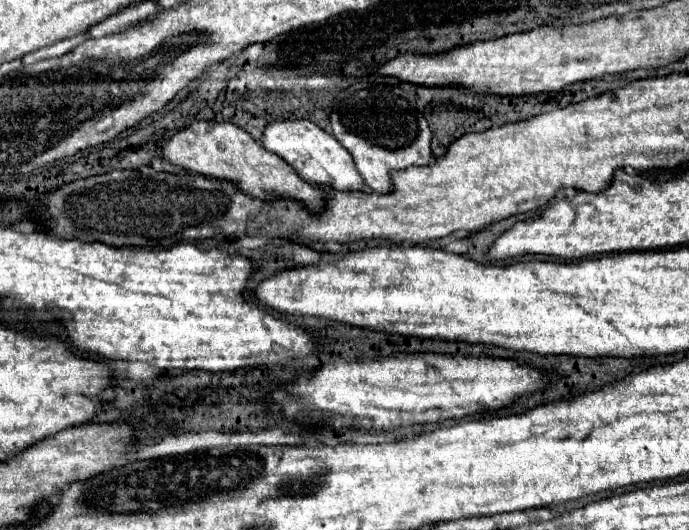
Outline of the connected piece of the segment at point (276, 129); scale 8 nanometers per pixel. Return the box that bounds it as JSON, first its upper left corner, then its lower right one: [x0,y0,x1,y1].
[262,120,364,190]

